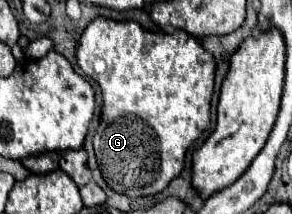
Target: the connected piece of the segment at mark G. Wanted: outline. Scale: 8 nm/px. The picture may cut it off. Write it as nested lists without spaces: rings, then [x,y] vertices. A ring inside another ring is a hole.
[[[95,18],[77,44],[79,68],[99,84],[103,94],[103,110],[99,126],[93,134],[93,148],[103,180],[119,194],[129,198],[151,196],[161,192],[183,170],[187,148],[207,130],[213,98],[215,62],[197,38],[183,30],[173,34],[147,32],[137,22],[115,22]]]

